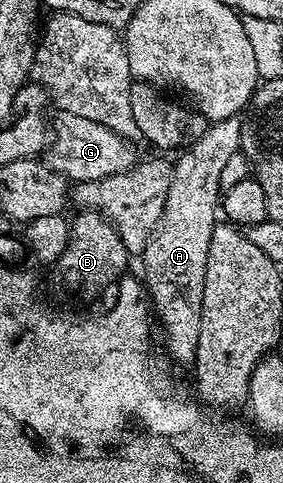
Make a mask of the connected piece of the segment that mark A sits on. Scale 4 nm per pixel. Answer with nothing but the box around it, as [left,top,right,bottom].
[140,116,243,366]

